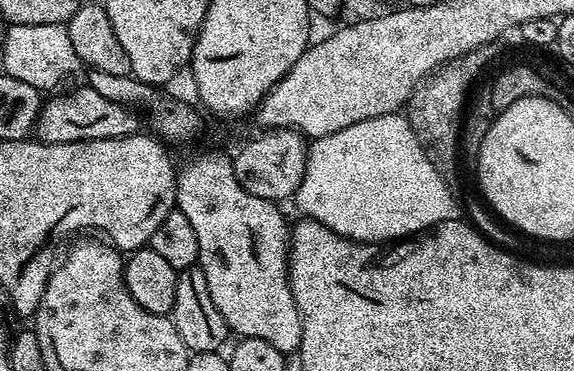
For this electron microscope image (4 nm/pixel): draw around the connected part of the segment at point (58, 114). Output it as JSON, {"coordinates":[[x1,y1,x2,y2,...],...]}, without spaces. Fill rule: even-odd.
{"coordinates":[[81,84,78,90,73,90,70,94,56,94,38,112,35,134,40,141,78,142,92,138,122,138,138,133,138,111,132,105,107,100,107,96,99,96,99,92,95,92,95,88,88,84]]}

